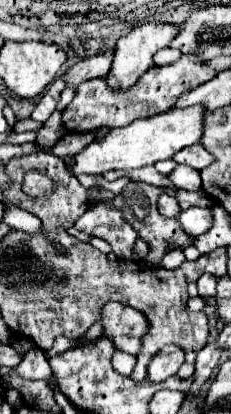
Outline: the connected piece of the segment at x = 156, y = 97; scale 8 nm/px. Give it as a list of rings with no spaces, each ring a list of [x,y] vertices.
[[[182,56],[174,64],[168,66],[152,66],[132,88],[128,90],[112,90],[104,78],[94,78],[82,82],[76,88],[74,100],[62,112],[62,126],[68,132],[92,132],[98,128],[122,128],[128,126],[136,118],[150,118],[154,114],[170,110],[176,100],[208,82],[214,76],[212,68],[206,64],[194,64],[188,56]]]

